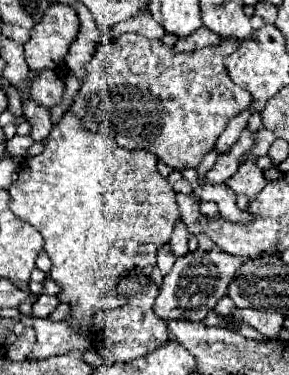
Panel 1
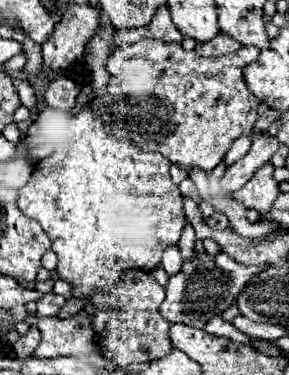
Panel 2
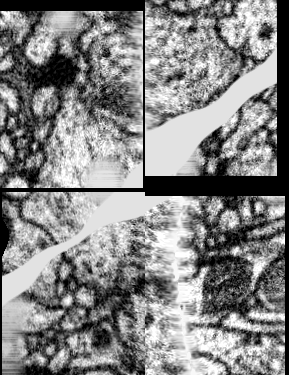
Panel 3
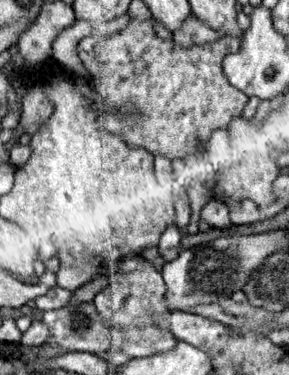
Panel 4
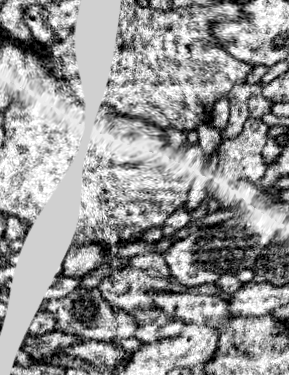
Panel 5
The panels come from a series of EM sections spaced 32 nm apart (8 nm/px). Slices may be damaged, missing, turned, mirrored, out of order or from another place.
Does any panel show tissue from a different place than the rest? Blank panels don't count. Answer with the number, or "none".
none

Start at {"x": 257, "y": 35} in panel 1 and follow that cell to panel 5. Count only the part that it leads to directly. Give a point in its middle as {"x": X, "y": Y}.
{"x": 275, "y": 28}

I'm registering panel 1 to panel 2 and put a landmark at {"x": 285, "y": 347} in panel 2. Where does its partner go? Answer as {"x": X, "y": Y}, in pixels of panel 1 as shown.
{"x": 282, "y": 334}

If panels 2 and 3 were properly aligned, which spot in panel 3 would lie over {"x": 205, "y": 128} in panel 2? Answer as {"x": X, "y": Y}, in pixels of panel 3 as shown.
{"x": 182, "y": 84}

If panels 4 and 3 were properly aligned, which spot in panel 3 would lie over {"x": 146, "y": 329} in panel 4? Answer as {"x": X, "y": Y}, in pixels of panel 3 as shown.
{"x": 172, "y": 358}

